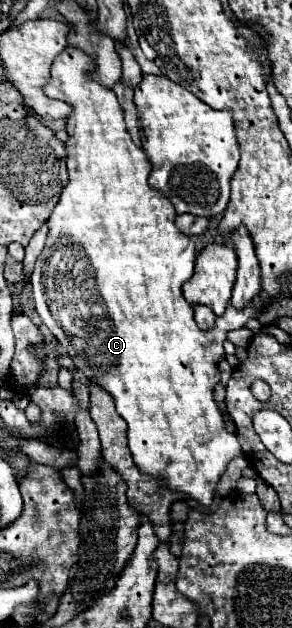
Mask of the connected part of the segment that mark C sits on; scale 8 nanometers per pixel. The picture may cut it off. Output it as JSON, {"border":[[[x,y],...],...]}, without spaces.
{"border":[[[67,46],[65,52],[59,54],[59,58],[53,62],[51,66],[51,80],[45,84],[45,94],[49,98],[59,98],[67,104],[73,106],[73,112],[67,116],[67,134],[69,134],[69,140],[65,142],[67,146],[67,172],[69,172],[69,184],[63,188],[61,192],[61,198],[57,202],[57,206],[53,208],[51,216],[49,216],[49,234],[47,234],[47,242],[45,242],[45,248],[41,252],[41,256],[37,258],[35,262],[35,270],[31,274],[31,284],[33,284],[33,300],[35,300],[35,310],[37,314],[41,316],[43,324],[51,330],[51,334],[57,338],[57,342],[63,346],[63,350],[75,360],[75,366],[79,370],[81,376],[85,376],[87,380],[91,380],[93,384],[101,384],[103,390],[107,390],[113,398],[115,398],[115,404],[117,404],[117,412],[119,416],[127,422],[129,426],[129,448],[131,448],[131,454],[133,454],[133,460],[135,464],[151,474],[151,476],[157,476],[165,482],[167,488],[171,490],[177,490],[177,492],[183,492],[187,498],[195,498],[201,506],[209,506],[211,500],[213,500],[213,492],[215,492],[215,486],[221,478],[221,474],[225,472],[229,460],[233,460],[235,456],[243,456],[243,450],[237,442],[237,436],[235,434],[229,434],[227,428],[225,428],[225,420],[221,416],[221,412],[217,410],[217,404],[213,400],[213,388],[215,384],[219,382],[219,368],[217,368],[217,362],[225,356],[225,350],[223,350],[223,342],[227,340],[227,332],[231,330],[237,330],[237,328],[243,328],[245,322],[249,318],[255,318],[259,312],[265,310],[265,304],[263,306],[253,306],[253,304],[245,304],[243,308],[233,308],[233,306],[227,306],[225,314],[219,316],[215,320],[215,326],[209,328],[209,330],[201,330],[195,322],[195,316],[193,316],[193,306],[183,298],[183,290],[181,286],[193,276],[193,266],[195,266],[195,244],[193,240],[187,236],[187,234],[181,234],[181,230],[175,226],[175,218],[177,218],[177,212],[173,208],[173,204],[155,188],[149,186],[149,174],[151,174],[151,168],[153,164],[149,162],[147,154],[143,152],[141,146],[137,146],[129,132],[127,132],[127,126],[125,126],[125,120],[123,120],[123,108],[117,100],[117,96],[113,94],[111,88],[99,84],[97,80],[91,78],[91,72],[95,70],[95,62],[89,54],[85,54],[81,48],[73,48],[73,46]]]}

